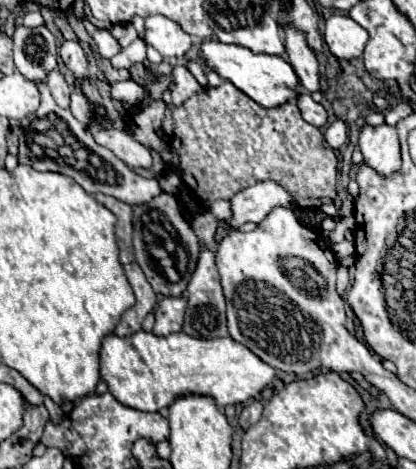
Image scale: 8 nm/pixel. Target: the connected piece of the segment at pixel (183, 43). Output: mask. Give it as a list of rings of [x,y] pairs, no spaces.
[[[154,15],[144,19],[144,43],[152,45],[164,57],[184,57],[192,47],[192,37],[180,25],[174,25],[174,21]]]

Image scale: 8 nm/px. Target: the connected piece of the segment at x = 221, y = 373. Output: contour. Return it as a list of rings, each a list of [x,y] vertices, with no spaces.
[[[138,331],[130,337],[108,335],[102,341],[100,373],[110,393],[138,411],[160,411],[184,395],[206,395],[222,409],[254,399],[276,377],[276,369],[256,357],[248,347],[228,337],[194,339],[186,333],[156,337]]]

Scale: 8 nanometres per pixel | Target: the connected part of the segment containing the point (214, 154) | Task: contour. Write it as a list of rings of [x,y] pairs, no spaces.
[[[190,61],[188,69],[202,85],[202,91],[192,95],[182,107],[172,107],[176,131],[170,145],[180,155],[180,169],[196,179],[196,195],[206,205],[210,205],[216,199],[230,199],[234,197],[234,193],[250,185],[256,185],[258,181],[276,181],[278,185],[286,185],[286,191],[292,195],[298,207],[312,207],[322,199],[336,199],[338,159],[334,151],[326,145],[322,131],[302,121],[296,101],[288,101],[280,107],[266,109],[228,81],[222,87],[210,87],[206,83],[206,75],[200,63]]]

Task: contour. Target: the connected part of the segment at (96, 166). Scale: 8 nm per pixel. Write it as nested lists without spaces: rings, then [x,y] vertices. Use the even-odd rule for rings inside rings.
[[[40,85],[40,107],[20,121],[18,163],[30,165],[36,171],[62,173],[74,179],[88,195],[96,195],[96,193],[112,195],[130,207],[148,203],[162,193],[156,177],[152,179],[140,177],[124,161],[120,161],[110,149],[98,145],[88,125],[80,123],[70,111],[54,103],[46,85]]]

